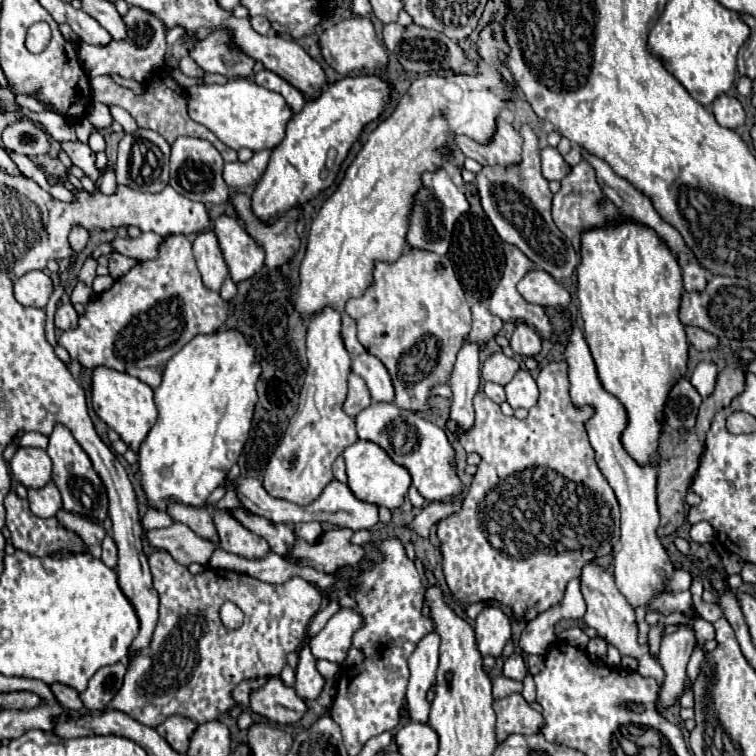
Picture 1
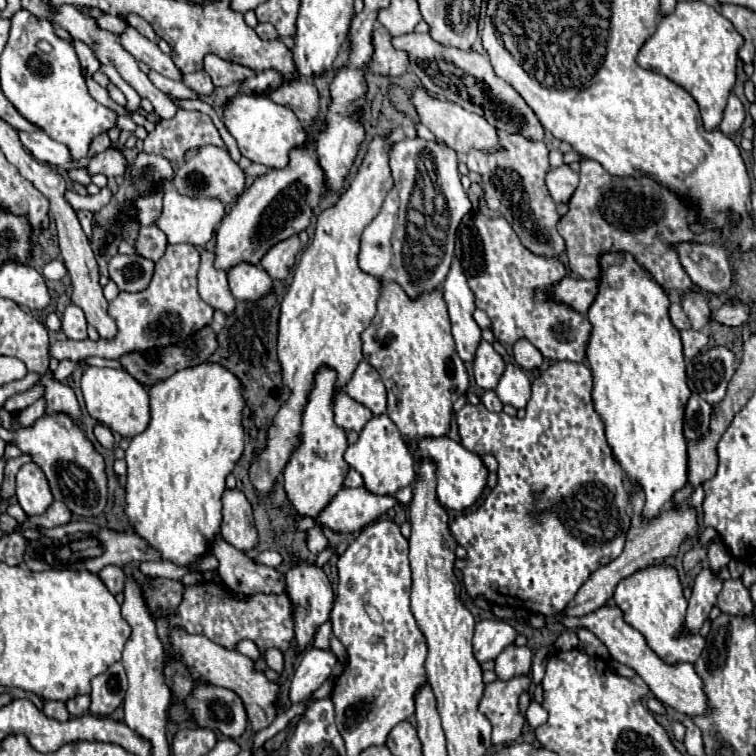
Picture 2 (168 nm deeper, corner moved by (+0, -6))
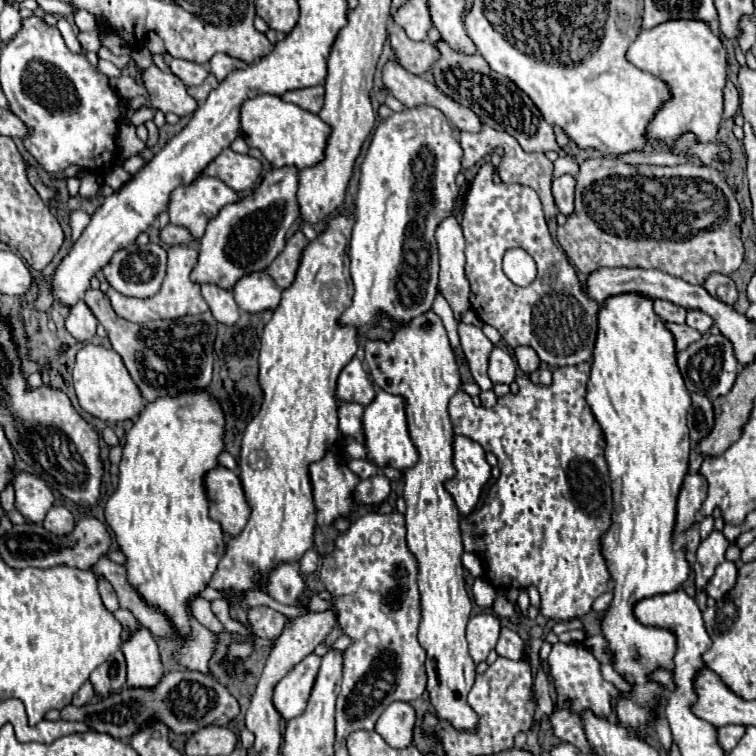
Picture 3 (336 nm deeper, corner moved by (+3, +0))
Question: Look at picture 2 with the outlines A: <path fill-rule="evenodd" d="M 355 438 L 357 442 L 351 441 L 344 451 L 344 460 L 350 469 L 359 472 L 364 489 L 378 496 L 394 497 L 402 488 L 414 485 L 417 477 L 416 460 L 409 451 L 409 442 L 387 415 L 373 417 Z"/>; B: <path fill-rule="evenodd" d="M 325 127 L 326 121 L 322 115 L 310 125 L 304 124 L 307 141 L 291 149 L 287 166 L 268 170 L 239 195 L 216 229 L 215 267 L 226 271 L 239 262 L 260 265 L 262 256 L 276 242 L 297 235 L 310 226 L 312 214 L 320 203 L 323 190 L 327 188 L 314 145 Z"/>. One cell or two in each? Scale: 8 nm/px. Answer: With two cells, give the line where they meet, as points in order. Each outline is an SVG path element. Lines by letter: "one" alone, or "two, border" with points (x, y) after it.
A: one
B: one

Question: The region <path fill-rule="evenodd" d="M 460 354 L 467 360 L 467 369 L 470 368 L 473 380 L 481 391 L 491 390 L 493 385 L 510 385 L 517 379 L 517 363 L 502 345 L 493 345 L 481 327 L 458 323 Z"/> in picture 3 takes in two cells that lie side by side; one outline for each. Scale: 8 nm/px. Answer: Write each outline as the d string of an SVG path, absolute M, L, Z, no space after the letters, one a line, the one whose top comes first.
M462 321L458 323L458 336L460 342L460 354L463 354L467 360L467 369L470 368L473 380L481 388L481 391L491 390L492 381L488 377L488 357L494 345L481 327L466 324Z
M494 345L488 357L488 377L492 385L510 385L517 379L517 363L515 359L502 345Z

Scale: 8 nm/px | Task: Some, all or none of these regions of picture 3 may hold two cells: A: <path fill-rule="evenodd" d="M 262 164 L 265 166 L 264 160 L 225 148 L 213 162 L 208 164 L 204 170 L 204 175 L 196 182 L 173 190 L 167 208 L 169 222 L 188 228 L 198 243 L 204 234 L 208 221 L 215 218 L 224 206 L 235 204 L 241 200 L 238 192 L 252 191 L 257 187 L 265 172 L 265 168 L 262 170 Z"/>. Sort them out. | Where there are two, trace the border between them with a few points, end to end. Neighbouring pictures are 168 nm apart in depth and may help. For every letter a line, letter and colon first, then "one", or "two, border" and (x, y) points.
A: two, border (204, 175), (218, 177), (237, 192)

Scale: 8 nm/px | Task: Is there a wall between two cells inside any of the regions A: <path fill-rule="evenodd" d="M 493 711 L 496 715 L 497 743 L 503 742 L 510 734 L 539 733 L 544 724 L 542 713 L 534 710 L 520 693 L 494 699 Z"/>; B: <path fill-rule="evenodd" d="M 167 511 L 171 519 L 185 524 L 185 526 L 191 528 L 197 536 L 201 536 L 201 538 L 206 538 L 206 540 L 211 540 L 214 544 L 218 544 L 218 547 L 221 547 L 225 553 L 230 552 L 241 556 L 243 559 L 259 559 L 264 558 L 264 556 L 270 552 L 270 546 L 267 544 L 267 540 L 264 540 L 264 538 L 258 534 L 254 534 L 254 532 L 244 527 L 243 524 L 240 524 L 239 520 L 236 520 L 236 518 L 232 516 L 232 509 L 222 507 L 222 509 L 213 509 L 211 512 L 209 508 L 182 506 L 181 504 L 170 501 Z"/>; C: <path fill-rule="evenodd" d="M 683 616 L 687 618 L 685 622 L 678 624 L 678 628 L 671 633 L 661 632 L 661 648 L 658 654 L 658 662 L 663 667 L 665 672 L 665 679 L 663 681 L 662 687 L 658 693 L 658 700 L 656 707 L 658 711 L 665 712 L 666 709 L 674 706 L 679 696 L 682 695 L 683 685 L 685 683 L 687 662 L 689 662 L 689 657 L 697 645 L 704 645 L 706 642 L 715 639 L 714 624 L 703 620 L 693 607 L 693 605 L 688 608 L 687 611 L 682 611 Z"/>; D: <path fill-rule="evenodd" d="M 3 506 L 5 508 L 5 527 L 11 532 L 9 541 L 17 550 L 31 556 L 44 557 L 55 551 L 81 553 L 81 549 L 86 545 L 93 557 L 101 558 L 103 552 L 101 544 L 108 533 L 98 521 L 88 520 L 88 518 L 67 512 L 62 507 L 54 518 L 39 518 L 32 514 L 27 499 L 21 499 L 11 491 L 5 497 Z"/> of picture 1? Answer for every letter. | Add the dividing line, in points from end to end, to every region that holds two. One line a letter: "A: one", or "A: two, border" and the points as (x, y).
A: one
B: two, border (212, 512), (211, 516), (219, 538), (218, 544)
C: two, border (699, 617), (691, 622), (697, 644)
D: two, border (55, 516), (61, 526), (73, 531), (84, 544)

